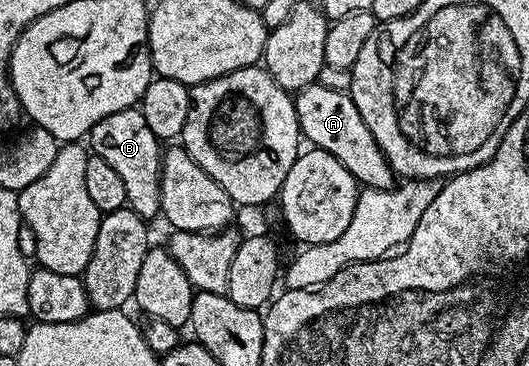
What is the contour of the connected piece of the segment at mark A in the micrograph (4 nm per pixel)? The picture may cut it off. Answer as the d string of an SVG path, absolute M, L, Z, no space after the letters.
M316 82L296 92L295 102L302 136L308 142L310 139L313 142L310 144L316 150L331 153L331 157L335 157L335 161L339 161L339 165L343 165L343 169L347 169L347 173L351 173L351 177L355 177L362 188L387 189L394 186L395 176L389 167L389 160L385 158L383 149L379 149L371 129L367 129L349 94L327 89Z

